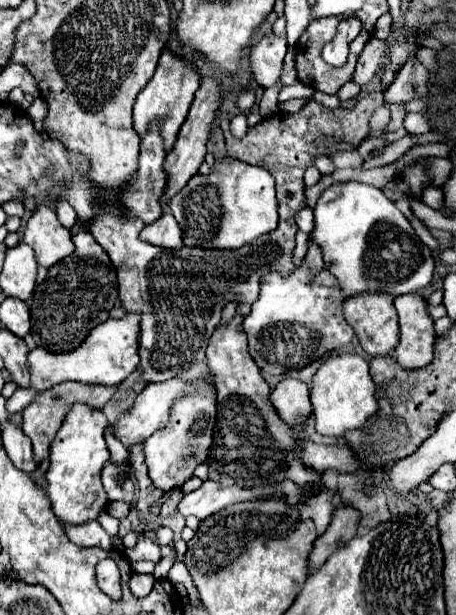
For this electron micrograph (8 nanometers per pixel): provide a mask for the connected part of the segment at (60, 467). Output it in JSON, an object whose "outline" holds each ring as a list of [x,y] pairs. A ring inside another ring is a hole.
{"outline":[[[75,403],[65,415],[55,441],[51,443],[51,465],[45,473],[47,487],[45,493],[51,501],[53,513],[69,523],[85,523],[97,519],[107,505],[105,489],[101,483],[101,471],[109,461],[109,451],[105,445],[105,429],[109,421],[101,409],[93,409],[83,403]]]}

